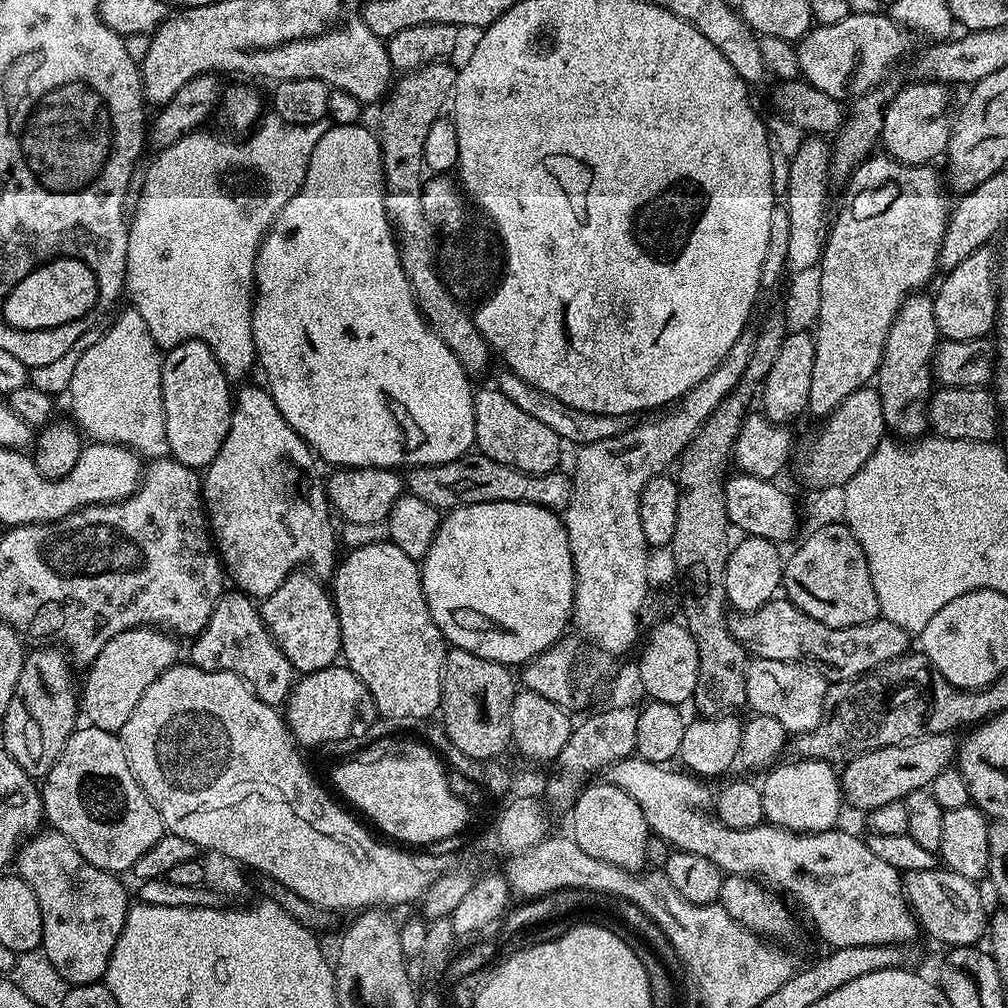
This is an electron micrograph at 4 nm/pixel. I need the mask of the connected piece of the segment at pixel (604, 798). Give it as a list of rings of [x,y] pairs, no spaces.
[[[604,780],[595,783],[581,789],[570,810],[572,838],[586,854],[601,859],[602,862],[610,862],[611,865],[622,866],[623,869],[641,871],[647,863],[646,842],[650,835],[645,815],[634,798],[620,787]]]

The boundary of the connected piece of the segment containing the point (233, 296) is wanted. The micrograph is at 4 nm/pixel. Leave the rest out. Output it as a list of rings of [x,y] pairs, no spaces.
[[[268,114],[263,117],[259,126],[253,127],[240,140],[219,140],[212,132],[197,130],[189,132],[180,140],[175,140],[165,148],[159,149],[152,160],[152,165],[148,168],[148,173],[144,176],[144,185],[140,188],[140,201],[136,204],[136,213],[131,213],[130,227],[128,229],[128,245],[126,246],[126,282],[124,291],[131,307],[142,314],[142,322],[150,330],[154,342],[161,350],[167,350],[178,346],[187,340],[201,340],[210,346],[214,358],[222,366],[229,382],[236,380],[243,381],[251,368],[257,363],[256,347],[254,346],[254,334],[252,333],[252,301],[254,299],[254,285],[256,283],[256,255],[260,253],[260,244],[264,241],[264,236],[271,230],[272,223],[278,218],[278,214],[298,194],[302,182],[308,173],[308,159],[322,134],[330,127],[327,119],[319,120],[313,124],[288,124],[275,114]]]

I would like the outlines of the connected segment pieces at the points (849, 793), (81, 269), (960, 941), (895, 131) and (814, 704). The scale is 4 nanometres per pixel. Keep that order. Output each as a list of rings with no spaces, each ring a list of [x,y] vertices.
[[[952,732],[942,734],[926,734],[908,744],[898,746],[882,746],[878,750],[870,750],[861,756],[855,756],[843,765],[839,773],[840,790],[845,801],[848,800],[864,814],[872,812],[878,806],[886,806],[886,802],[903,800],[914,790],[928,788],[942,770],[953,767],[958,756],[958,740]]]
[[[61,258],[38,265],[8,291],[2,302],[2,319],[11,328],[21,328],[22,331],[55,330],[80,322],[76,320],[82,319],[97,304],[96,279],[87,264],[75,258]]]
[[[937,866],[930,870],[914,870],[903,873],[902,887],[904,897],[912,912],[916,915],[916,922],[921,933],[924,932],[932,940],[937,940],[940,944],[948,944],[952,948],[967,948],[981,943],[985,935],[990,919],[989,913],[984,913],[984,900],[980,897],[977,881],[966,878],[962,874],[952,872],[946,867]]]
[[[934,80],[915,83],[906,85],[897,96],[893,95],[889,99],[888,107],[884,110],[884,121],[882,122],[879,143],[882,148],[884,144],[883,151],[898,162],[931,165],[935,156],[943,157],[948,150],[953,117],[953,113],[950,111],[953,107],[952,96],[948,93],[951,91],[947,84],[941,84]]]
[[[752,658],[746,670],[747,707],[757,716],[778,718],[790,734],[814,730],[824,713],[824,699],[829,681],[822,679],[812,668],[781,660]]]

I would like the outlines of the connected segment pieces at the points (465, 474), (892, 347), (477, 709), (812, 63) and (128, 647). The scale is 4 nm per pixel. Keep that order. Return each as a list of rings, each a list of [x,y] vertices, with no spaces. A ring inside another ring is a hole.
[[[479,450],[450,462],[409,467],[402,477],[407,495],[422,498],[422,502],[430,502],[430,506],[441,510],[460,508],[463,504],[526,502],[559,513],[568,507],[572,497],[571,475],[559,470],[550,473],[526,473],[514,466],[496,462]]]
[[[923,291],[914,292],[902,302],[888,331],[884,356],[874,377],[874,387],[882,402],[885,429],[904,442],[915,441],[929,431],[928,401],[934,391],[932,355],[942,339],[938,322],[934,322],[932,296],[924,295]]]
[[[452,648],[444,658],[444,693],[439,715],[449,742],[477,760],[494,760],[512,744],[510,710],[518,691],[517,681],[505,665]]]
[[[856,10],[842,22],[813,27],[801,37],[796,44],[800,74],[835,100],[844,102],[849,97],[864,96],[885,83],[884,75],[911,50],[911,39],[909,29],[896,23],[891,15]]]
[[[151,626],[122,630],[122,634],[110,638],[110,642],[106,642],[106,646],[102,646],[98,658],[94,658],[94,662],[87,665],[88,677],[84,680],[84,692],[82,688],[83,719],[85,716],[88,719],[85,721],[93,728],[118,734],[122,730],[122,726],[126,726],[126,718],[130,718],[130,714],[134,714],[134,706],[138,706],[138,698],[142,698],[142,694],[146,694],[150,682],[154,682],[154,678],[158,678],[167,668],[177,663],[176,643],[178,640],[175,635]]]

